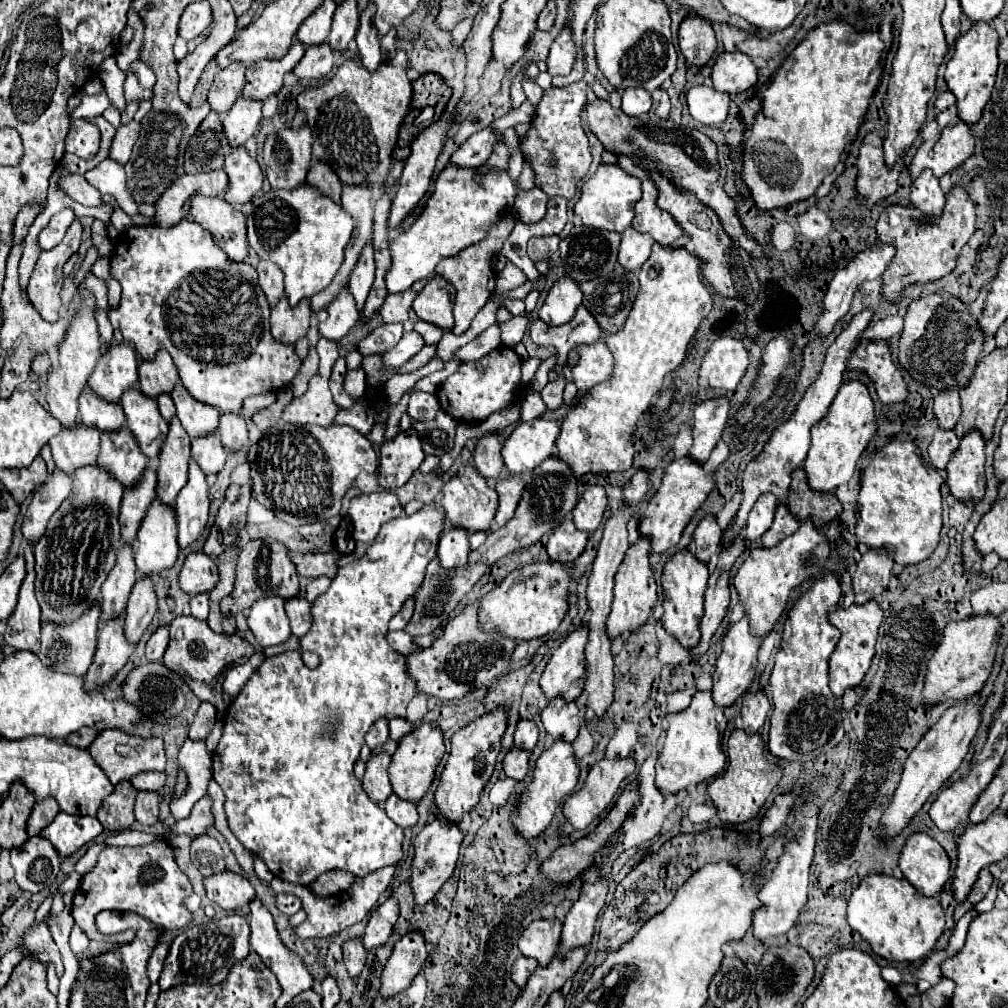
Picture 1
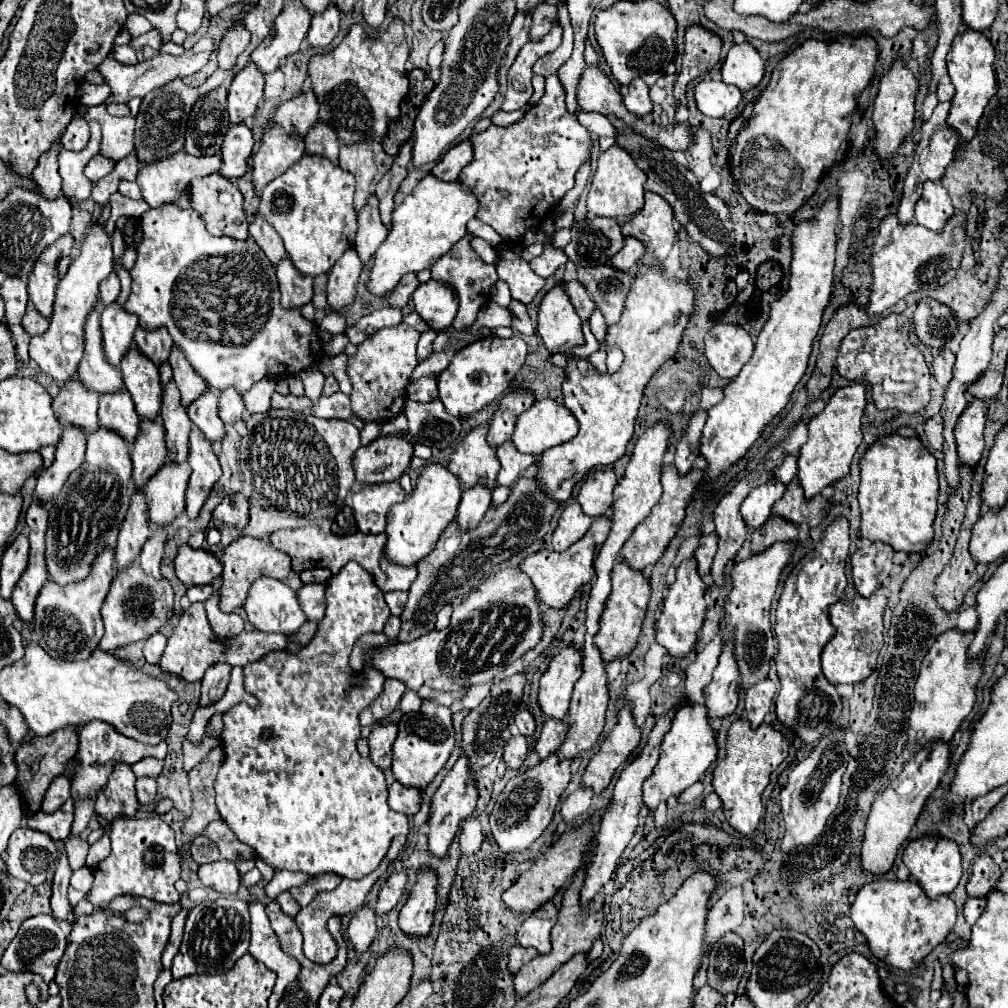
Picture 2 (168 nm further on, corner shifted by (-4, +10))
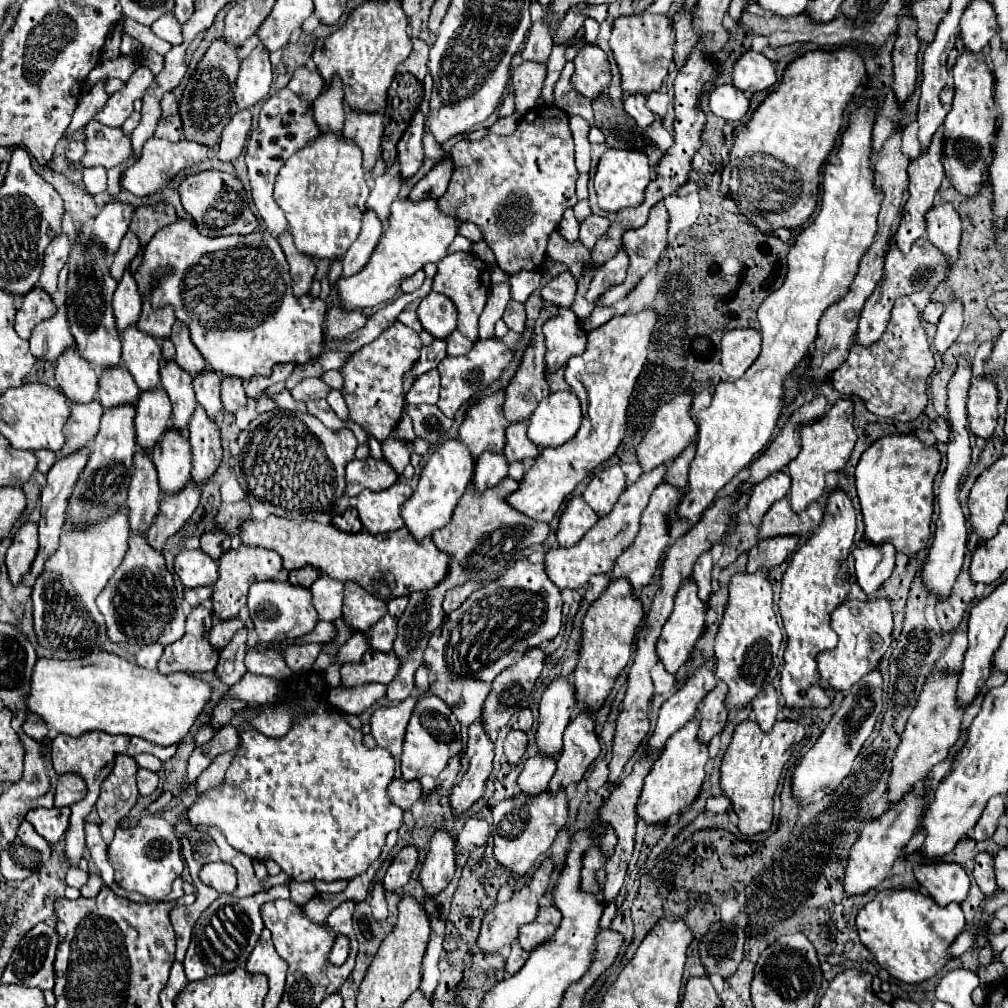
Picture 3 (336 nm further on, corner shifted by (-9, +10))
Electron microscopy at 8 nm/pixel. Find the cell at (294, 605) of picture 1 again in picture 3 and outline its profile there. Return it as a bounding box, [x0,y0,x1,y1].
[313,574,345,620]

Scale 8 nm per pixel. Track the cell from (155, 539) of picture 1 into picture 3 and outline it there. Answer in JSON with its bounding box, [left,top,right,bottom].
[153,430,191,494]

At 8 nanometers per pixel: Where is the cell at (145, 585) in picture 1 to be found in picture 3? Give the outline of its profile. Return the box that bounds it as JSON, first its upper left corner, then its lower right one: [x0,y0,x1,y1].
[147,480,201,550]

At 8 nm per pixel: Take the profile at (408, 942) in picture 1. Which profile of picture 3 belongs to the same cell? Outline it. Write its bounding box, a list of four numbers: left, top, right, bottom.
[421,830,457,896]

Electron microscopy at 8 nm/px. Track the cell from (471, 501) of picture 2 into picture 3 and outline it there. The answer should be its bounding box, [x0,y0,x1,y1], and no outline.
[473,452,509,492]

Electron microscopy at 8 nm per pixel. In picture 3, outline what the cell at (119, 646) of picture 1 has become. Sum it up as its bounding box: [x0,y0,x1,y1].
[97,534,185,646]

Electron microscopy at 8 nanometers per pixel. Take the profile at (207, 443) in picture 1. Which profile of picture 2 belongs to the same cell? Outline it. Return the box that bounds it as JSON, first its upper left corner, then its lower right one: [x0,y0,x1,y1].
[188,390,226,442]

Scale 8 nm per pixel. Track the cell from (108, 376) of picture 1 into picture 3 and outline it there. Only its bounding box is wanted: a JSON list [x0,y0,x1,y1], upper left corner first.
[113,270,141,332]

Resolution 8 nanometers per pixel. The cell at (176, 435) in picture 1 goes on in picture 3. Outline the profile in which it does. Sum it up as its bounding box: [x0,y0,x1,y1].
[161,360,197,432]

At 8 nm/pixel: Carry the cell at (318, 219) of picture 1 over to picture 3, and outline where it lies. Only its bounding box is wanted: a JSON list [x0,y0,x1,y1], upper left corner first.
[275,132,369,258]

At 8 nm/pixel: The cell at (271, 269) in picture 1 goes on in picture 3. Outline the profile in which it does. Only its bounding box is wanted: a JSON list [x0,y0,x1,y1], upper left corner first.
[245,86,319,236]

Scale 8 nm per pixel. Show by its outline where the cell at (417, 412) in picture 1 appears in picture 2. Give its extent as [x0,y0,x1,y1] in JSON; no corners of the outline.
[406,378,438,402]

